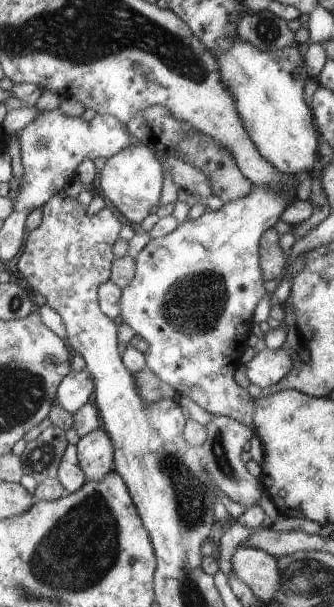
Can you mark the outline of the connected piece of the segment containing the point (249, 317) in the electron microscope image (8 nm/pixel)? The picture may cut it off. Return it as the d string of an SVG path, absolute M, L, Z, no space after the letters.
M296 174L295 176L288 175L290 185L281 190L275 190L274 186L253 186L251 193L247 197L239 198L237 201L227 202L218 211L207 209L201 217L194 221L184 221L178 225L171 233L150 239L142 252L135 257L134 262L136 270L132 277L132 282L122 289L120 295L120 315L117 322L126 323L130 325L137 333L141 335L149 344L149 349L144 353L146 355L146 367L155 375L169 385L176 389L176 393L187 395L197 405L206 409L209 413L217 416L227 416L244 424L251 424L254 418L254 400L247 390L241 388L235 382L235 372L242 365L245 357L249 354L250 348L247 345L247 338L251 335L251 330L254 325L253 311L257 302L265 295L267 289L265 288L265 279L262 276L260 266L259 244L263 233L270 227L274 227L275 223L279 221L281 213L288 207L289 203L295 199L295 195L304 194L305 187L309 182L309 174Z

